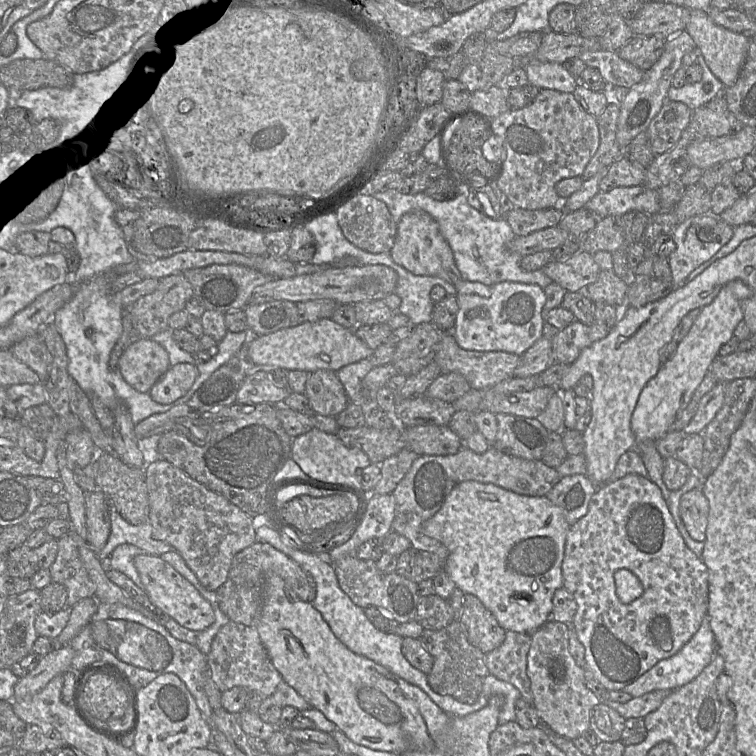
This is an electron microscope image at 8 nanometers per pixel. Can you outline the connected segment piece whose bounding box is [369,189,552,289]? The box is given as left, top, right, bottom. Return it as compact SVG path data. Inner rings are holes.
M397 189L383 192L369 192L385 203L393 220L398 223L401 217L414 210L429 214L438 224L439 232L448 243L462 278L470 282L492 285L509 281L536 284L544 289L552 280L542 269L524 271L520 267L523 257L510 251L508 244L516 237L505 218L492 219L468 204L467 191L457 191L456 195L444 201L435 200L424 192L404 194Z

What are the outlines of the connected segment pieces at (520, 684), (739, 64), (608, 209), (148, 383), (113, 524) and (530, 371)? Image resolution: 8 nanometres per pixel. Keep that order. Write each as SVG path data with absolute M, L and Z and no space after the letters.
M506 631L503 643L485 654L485 664L489 674L513 685L521 697L532 705L533 695L527 675L530 645L531 635Z
M691 10L685 30L695 41L697 49L703 55L712 73L725 88L732 86L739 77L749 51L750 39L742 34L715 24L707 11Z
M645 185L616 187L609 192L599 192L587 202L585 208L596 212L603 218L622 216L632 210L651 216L661 212L658 190L650 189Z
M152 338L130 344L118 362L124 380L142 393L149 393L170 367L168 352Z
M108 499L106 501L110 518L110 535L103 549L97 554L106 572L110 569L109 558L114 549L121 544L132 544L144 550L146 554L154 556L176 551L169 543L157 538L150 523L130 524L122 518Z
M545 323L543 336L520 356L514 377L539 376L554 363L552 339L558 331Z

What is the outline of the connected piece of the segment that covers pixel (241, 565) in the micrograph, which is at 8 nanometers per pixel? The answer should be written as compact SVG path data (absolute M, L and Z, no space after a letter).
M255 542L234 556L227 580L216 591L221 611L233 622L255 626L263 605L267 575L273 573L284 580L293 599L310 603L314 601L317 586L312 575L272 545Z

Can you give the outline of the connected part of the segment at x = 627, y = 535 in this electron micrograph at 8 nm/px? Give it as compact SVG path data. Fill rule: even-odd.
M628 474L623 478L609 481L597 487L590 499L588 511L581 519L571 525L566 538L565 554L562 562L563 587L568 590L577 602L577 612L571 623L571 628L576 632L579 641L585 648L585 666L587 673L591 673L607 691L622 690L627 685L637 680L641 675L651 669L660 660L676 654L699 630L708 610L708 569L702 559L686 545L679 532L672 514L664 499L661 489L648 477ZM619 569L630 570L642 583L643 594L630 604L623 604L616 595L614 573Z

